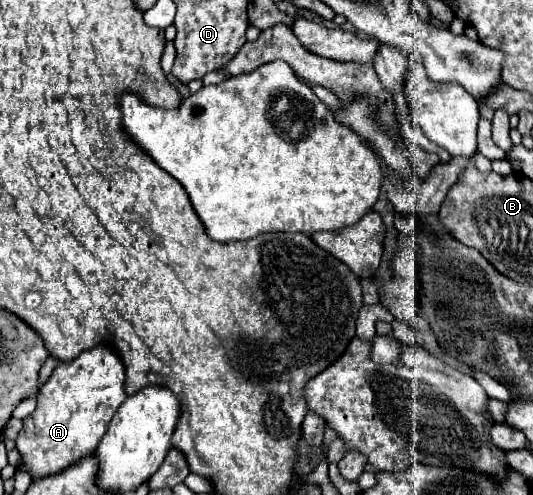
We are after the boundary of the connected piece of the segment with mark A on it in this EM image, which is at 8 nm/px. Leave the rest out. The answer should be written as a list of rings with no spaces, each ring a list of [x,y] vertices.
[[[106,343],[80,353],[80,357],[76,357],[70,363],[60,363],[54,369],[52,377],[46,381],[46,385],[42,385],[42,389],[40,389],[36,411],[22,421],[24,427],[16,439],[16,449],[22,457],[22,469],[28,471],[32,475],[32,479],[42,479],[48,475],[62,473],[64,469],[72,467],[80,459],[94,455],[102,435],[108,429],[112,415],[124,401],[126,401],[124,365],[122,365],[120,357],[116,355],[116,351],[110,349]]]

